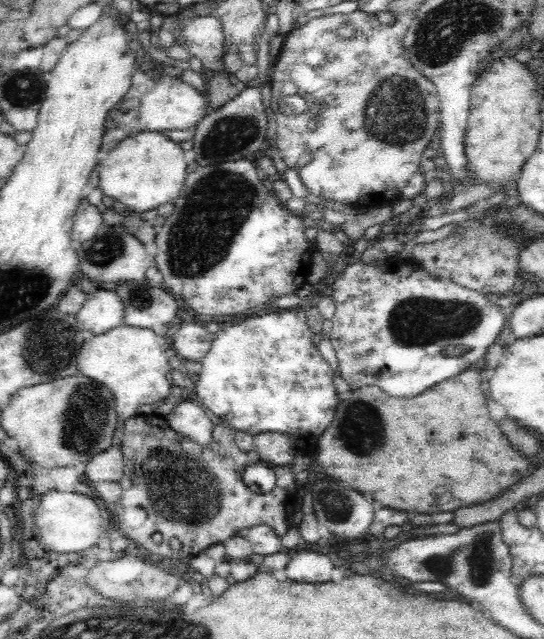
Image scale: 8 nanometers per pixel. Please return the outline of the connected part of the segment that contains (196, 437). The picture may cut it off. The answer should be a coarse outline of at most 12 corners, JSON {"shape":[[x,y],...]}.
{"shape":[[193,398],[164,417],[174,432],[212,445],[215,424]]}

